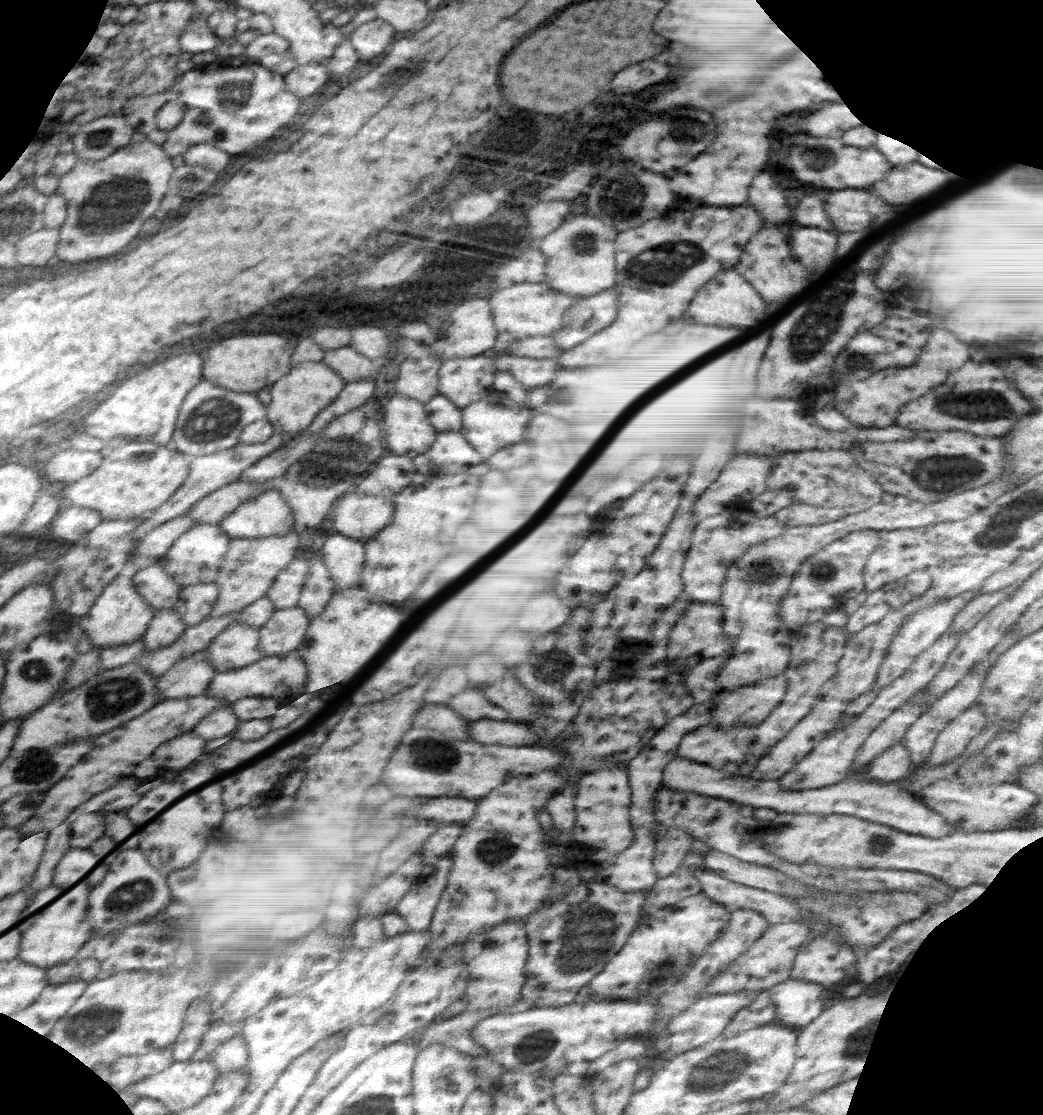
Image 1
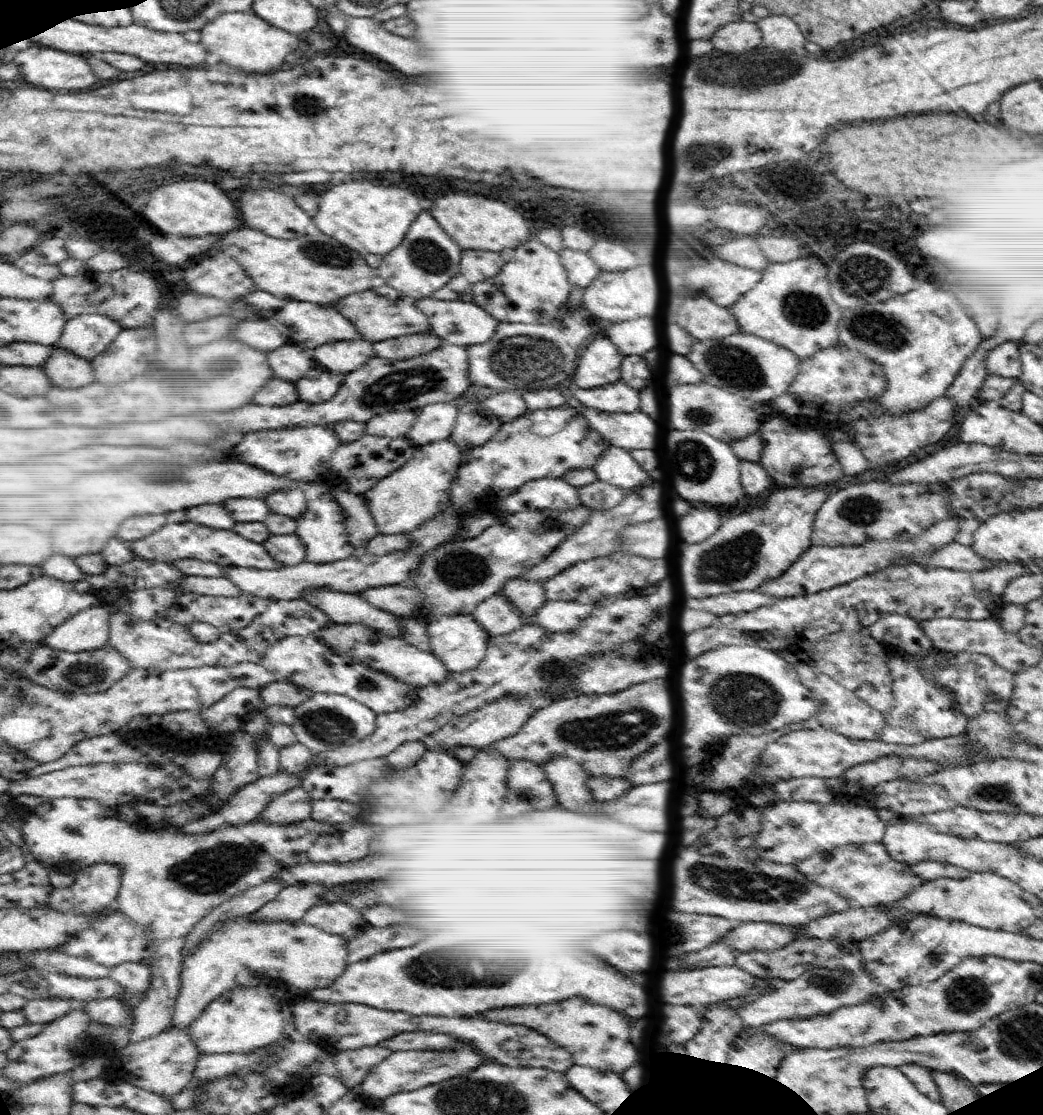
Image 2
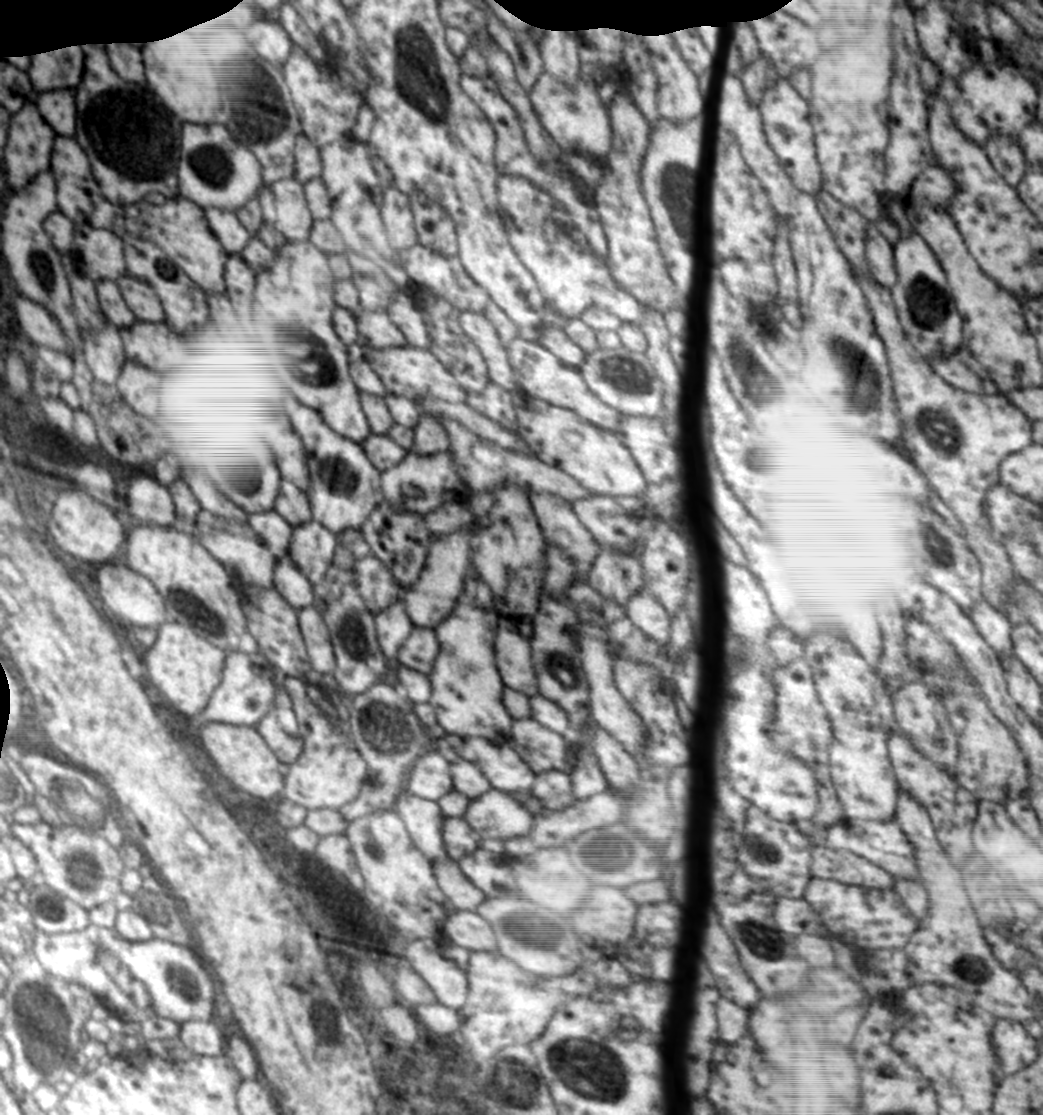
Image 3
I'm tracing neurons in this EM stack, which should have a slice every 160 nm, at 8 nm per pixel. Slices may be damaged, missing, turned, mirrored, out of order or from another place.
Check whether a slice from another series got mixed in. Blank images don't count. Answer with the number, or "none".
none

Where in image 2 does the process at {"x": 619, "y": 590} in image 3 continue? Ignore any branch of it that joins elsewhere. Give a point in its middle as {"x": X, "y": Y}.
{"x": 498, "y": 614}

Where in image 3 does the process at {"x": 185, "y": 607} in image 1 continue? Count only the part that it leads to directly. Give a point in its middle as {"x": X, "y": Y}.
{"x": 311, "y": 547}

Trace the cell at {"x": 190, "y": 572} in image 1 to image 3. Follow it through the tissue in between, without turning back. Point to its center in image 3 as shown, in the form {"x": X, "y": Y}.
{"x": 291, "y": 587}

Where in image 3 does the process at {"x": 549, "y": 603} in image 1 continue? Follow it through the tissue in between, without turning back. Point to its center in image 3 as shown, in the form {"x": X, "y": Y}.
{"x": 642, "y": 610}

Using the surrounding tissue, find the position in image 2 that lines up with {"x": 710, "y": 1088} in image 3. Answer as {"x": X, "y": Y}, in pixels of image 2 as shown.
{"x": 1006, "y": 481}

